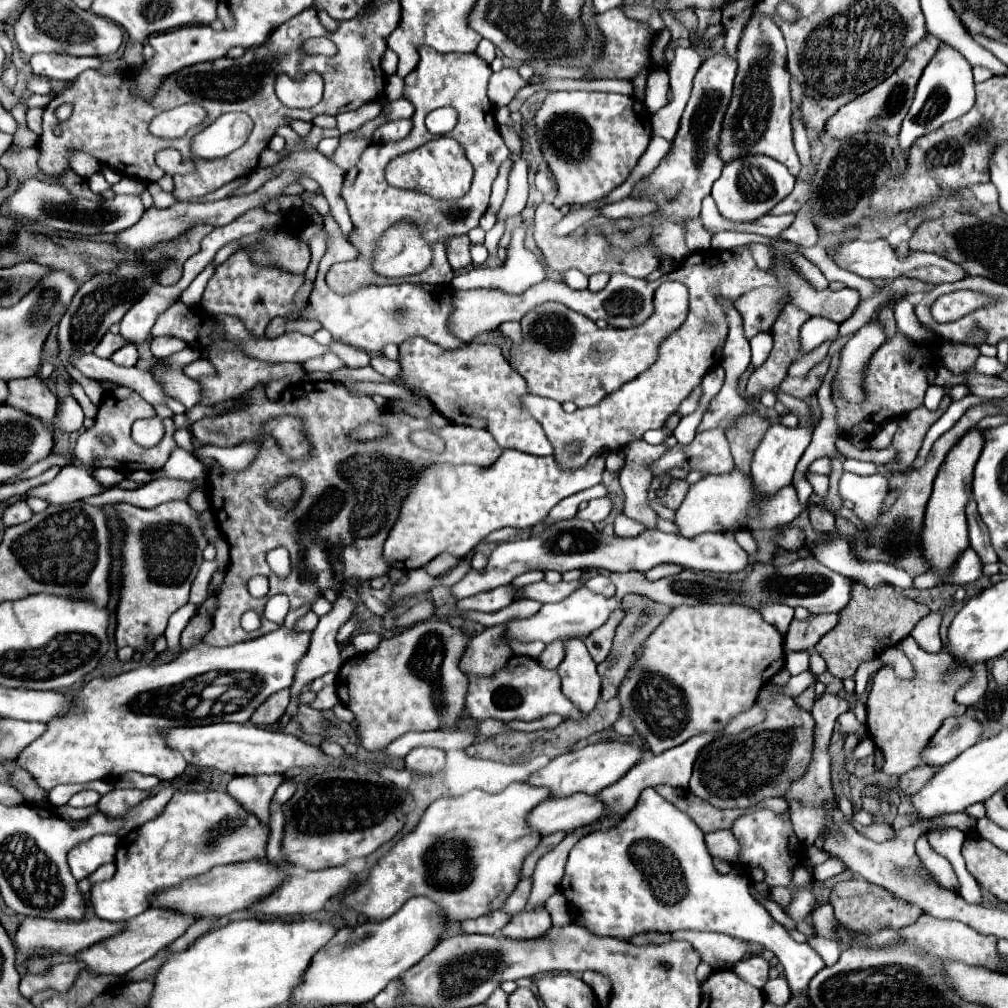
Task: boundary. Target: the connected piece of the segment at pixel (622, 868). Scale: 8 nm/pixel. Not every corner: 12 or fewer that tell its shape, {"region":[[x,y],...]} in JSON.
{"region":[[653,788],[569,852],[561,892],[599,936],[759,942],[791,994],[825,968],[719,874]]}

